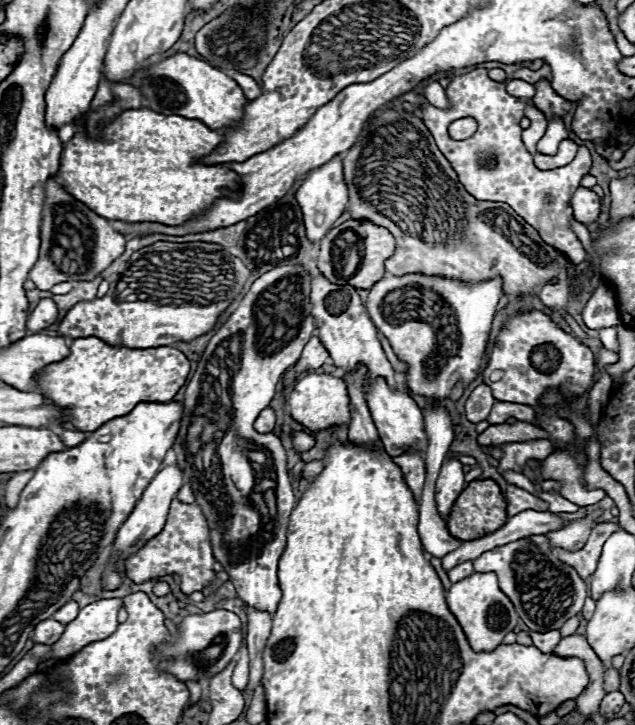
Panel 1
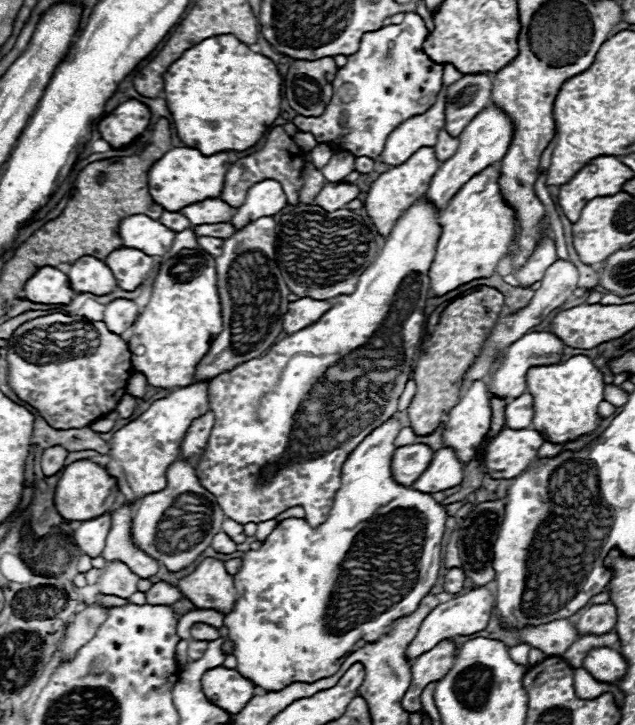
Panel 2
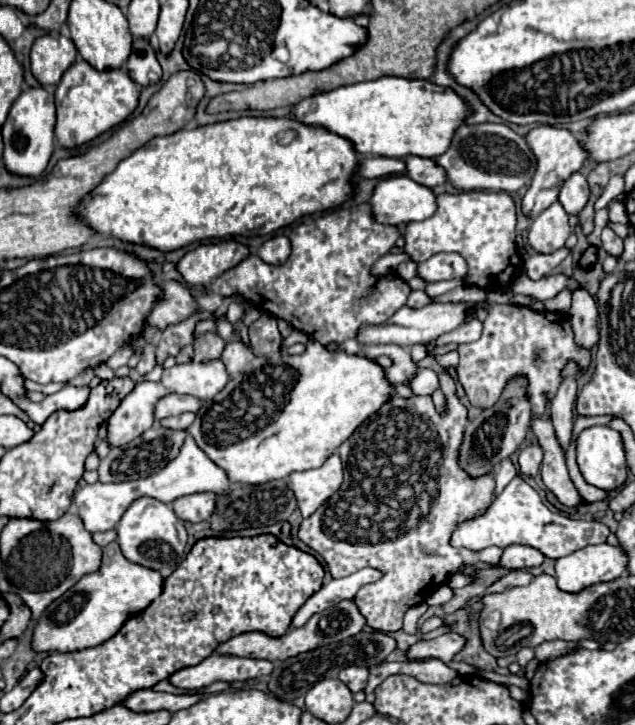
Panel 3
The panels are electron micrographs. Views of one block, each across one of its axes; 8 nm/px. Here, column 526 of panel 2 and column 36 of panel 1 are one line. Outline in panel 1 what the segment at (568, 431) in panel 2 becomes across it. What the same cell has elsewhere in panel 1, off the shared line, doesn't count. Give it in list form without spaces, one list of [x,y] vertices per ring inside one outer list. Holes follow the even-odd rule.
[[[96,336],[76,338],[70,354],[36,374],[38,392],[66,410],[64,420],[78,432],[94,432],[104,422],[126,416],[140,402],[170,402],[190,372],[188,358],[170,346],[112,348]]]

